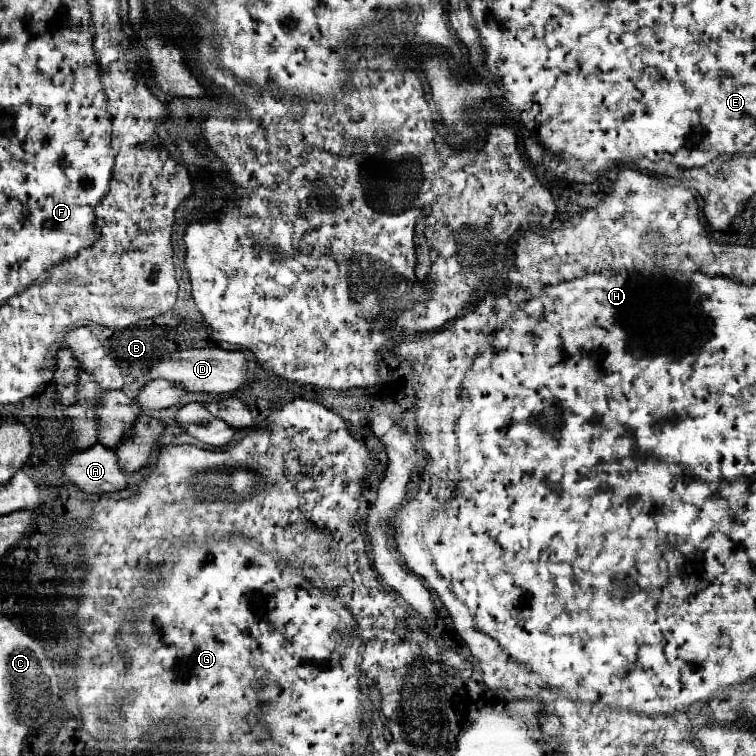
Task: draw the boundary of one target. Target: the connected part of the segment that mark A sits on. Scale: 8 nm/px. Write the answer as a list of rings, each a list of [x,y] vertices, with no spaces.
[[[95,444],[89,450],[83,450],[83,452],[75,452],[67,460],[61,460],[61,470],[71,484],[75,484],[79,490],[89,492],[89,494],[117,492],[117,490],[127,488],[127,476],[129,474],[123,468],[119,468],[117,456],[113,454],[113,450],[109,450],[101,444]]]

